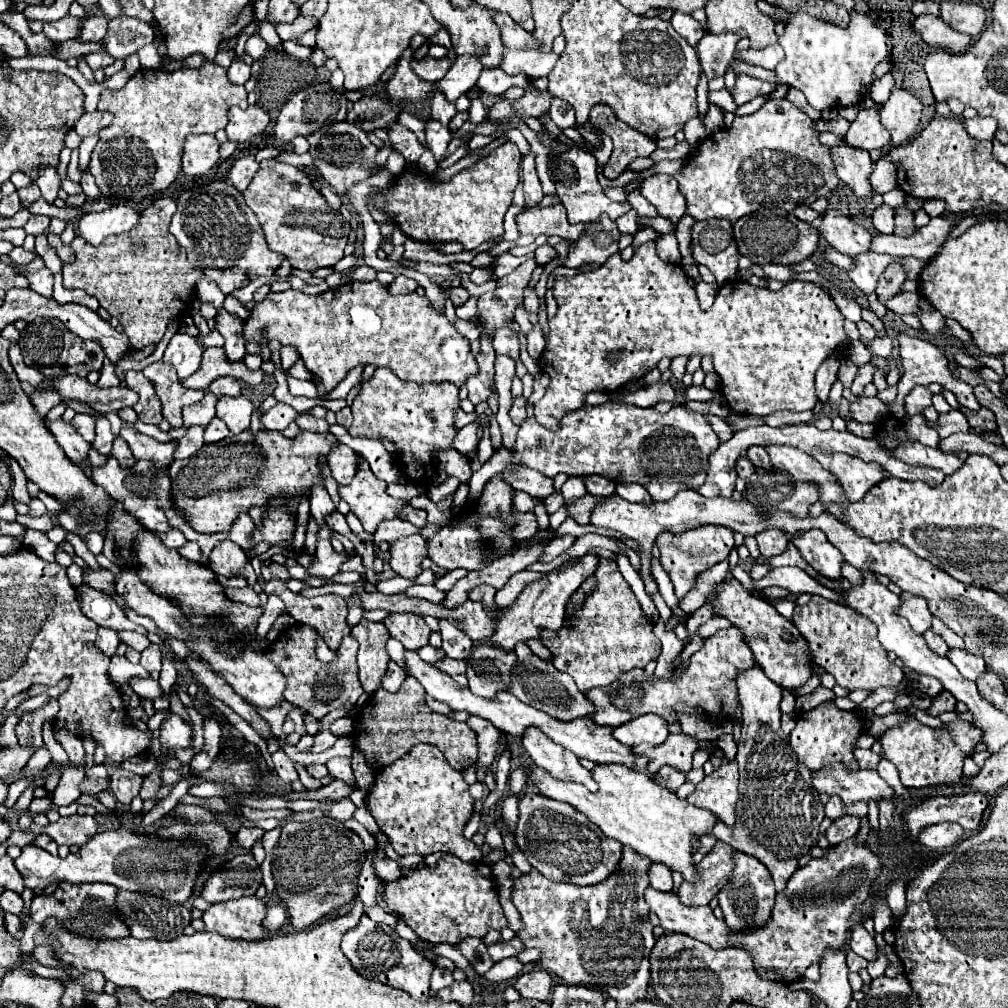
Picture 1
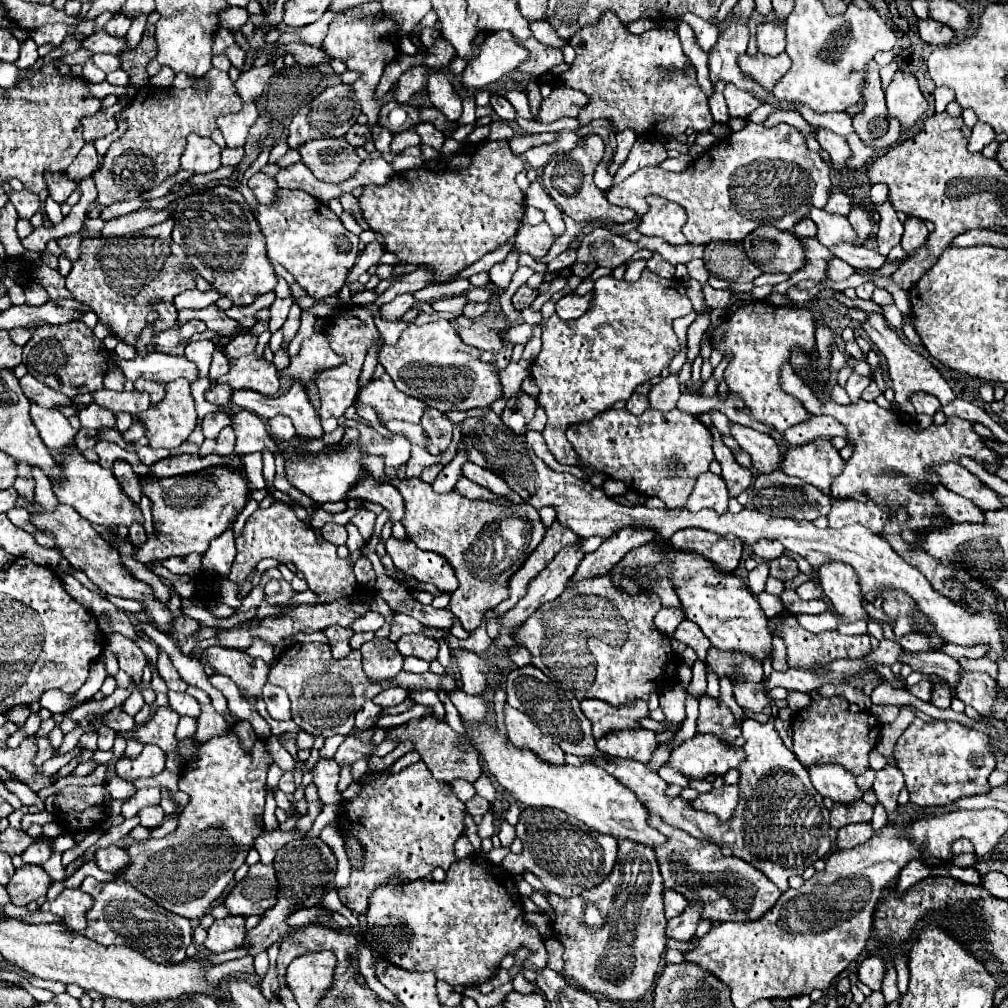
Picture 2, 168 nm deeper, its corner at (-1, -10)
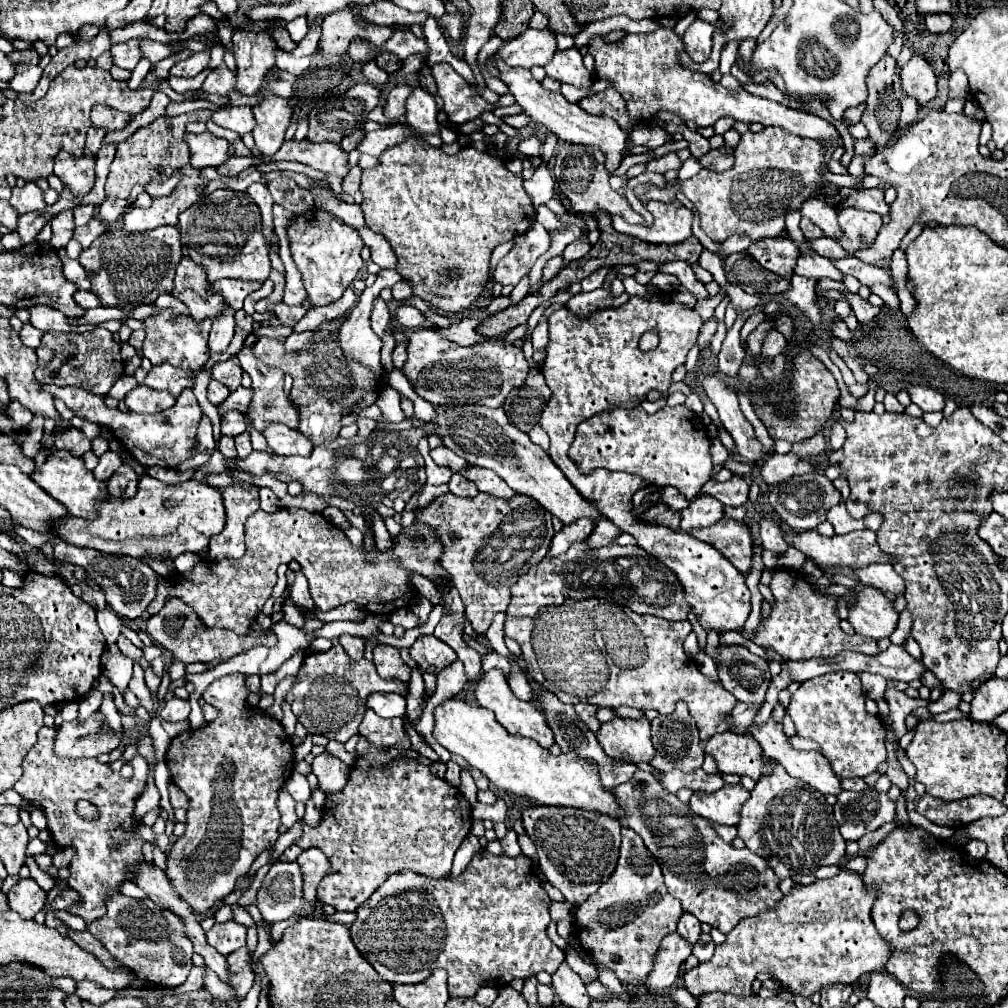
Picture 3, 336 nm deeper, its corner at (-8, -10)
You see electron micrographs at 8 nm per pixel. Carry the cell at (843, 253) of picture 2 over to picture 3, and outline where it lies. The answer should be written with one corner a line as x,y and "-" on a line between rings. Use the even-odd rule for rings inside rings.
824,236
818,240
806,240
806,242
808,242
808,248
820,256
826,256
826,258
846,258
848,256
848,252
832,238

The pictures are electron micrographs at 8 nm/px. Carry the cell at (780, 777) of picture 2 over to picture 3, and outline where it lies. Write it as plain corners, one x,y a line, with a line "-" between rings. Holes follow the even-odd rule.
774,762
770,776
762,776
756,782
750,800
742,806
738,836
746,842
748,850
770,864
780,880
794,874
814,874
820,866
840,864
846,854
846,842
838,832
832,806
828,806
824,794
788,776
778,762

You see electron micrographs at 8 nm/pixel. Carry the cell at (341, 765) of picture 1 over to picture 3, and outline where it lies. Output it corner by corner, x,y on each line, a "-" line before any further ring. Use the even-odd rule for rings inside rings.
322,752
320,756
314,758
312,772
316,774
316,778
320,782
320,790
324,790
324,792
340,792
348,782
350,766
346,766
342,760
334,758
332,754

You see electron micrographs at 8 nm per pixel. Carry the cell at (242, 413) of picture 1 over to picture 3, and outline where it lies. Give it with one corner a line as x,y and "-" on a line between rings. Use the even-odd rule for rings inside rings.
270,424
264,430
264,438
268,446
280,456
296,456
296,454
310,456
314,450
312,440
308,440
298,430
292,430
284,424

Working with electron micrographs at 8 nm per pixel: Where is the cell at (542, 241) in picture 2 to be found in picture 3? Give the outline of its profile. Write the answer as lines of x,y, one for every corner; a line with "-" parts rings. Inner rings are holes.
556,256
556,258
552,258
552,260
546,264
546,268
544,268
542,280
544,280
544,282
552,280
552,278
554,278
554,276
560,272
560,266
562,266
562,256

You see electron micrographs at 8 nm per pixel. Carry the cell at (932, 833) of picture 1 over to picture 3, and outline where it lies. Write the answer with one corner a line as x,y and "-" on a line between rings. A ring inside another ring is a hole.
970,840
966,844
966,852
972,856
972,858
984,858
986,856
986,844
980,842
980,840

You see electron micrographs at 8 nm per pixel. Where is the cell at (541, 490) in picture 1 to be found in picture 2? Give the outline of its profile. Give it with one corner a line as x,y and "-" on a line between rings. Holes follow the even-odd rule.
467,462
467,464
463,466
463,474
465,474
465,478
477,482
479,486
489,488
493,494
507,496
507,492
513,492
513,490
505,484
505,480
501,480
501,476
497,476
495,472
489,472
489,470
485,470
485,468
477,466
477,464

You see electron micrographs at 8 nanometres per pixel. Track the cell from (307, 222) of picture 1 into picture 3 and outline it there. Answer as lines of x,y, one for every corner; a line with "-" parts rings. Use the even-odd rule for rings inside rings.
314,208
292,220
288,236
292,258
302,274
308,300
314,306
326,306
330,302
336,302
344,294
344,290
352,284
352,280
356,278
358,270
364,264
360,258
360,250
364,248
364,244
358,232
344,224
342,220
338,220
336,216

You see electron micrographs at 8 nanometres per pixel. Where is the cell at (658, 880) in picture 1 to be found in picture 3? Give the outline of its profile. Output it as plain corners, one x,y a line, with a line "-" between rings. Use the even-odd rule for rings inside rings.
684,912
682,918
680,918
680,922
678,922
678,934
680,934
684,940
688,940
688,944
694,946
694,944
698,942
700,934
702,934
702,930
700,930
700,922
698,922
692,914

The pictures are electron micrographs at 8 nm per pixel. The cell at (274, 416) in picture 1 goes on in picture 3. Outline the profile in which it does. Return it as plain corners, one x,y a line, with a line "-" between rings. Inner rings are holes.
242,348
238,354
238,362
240,366
244,368
244,372
252,378
252,404
246,412
248,420
250,420
250,426
256,428
258,432
264,432
264,428
272,422
278,422
278,424
286,424
288,428
298,428
298,412
296,412
296,407
290,398
284,394
284,372
280,368
270,368
266,366
264,362
260,362
252,348

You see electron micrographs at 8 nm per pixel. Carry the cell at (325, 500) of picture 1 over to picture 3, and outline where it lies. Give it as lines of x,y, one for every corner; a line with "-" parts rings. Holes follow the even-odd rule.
240,386
238,390
234,390
234,392
218,406
218,414
224,416
228,410
242,410
242,412
246,412
248,406
250,406
250,398
252,398
252,390

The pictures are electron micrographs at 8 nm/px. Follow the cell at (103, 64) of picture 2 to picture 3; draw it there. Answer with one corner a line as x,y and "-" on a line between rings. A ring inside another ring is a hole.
128,40
124,44
116,44
116,46
112,46
110,52
112,52
114,64
120,68
126,68
126,70
134,70
138,60
142,58
140,40

